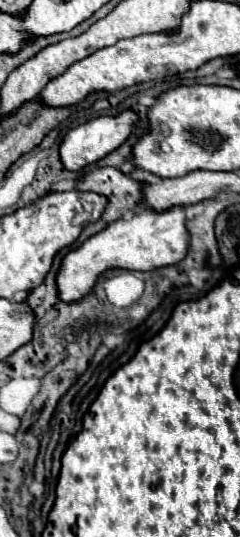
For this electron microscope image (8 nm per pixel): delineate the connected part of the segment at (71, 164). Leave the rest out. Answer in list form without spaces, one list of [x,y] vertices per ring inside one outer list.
[[[123,110],[121,114],[115,114],[115,116],[99,116],[99,118],[95,118],[95,120],[89,120],[89,122],[85,122],[85,124],[73,128],[73,130],[65,136],[65,140],[63,140],[61,148],[59,148],[63,166],[65,166],[67,170],[77,170],[77,172],[79,172],[79,170],[83,170],[85,166],[95,164],[97,160],[105,158],[107,154],[111,154],[113,150],[117,150],[123,142],[127,142],[127,138],[131,136],[133,126],[137,124],[137,120],[139,120],[139,116],[137,116],[133,110]]]

